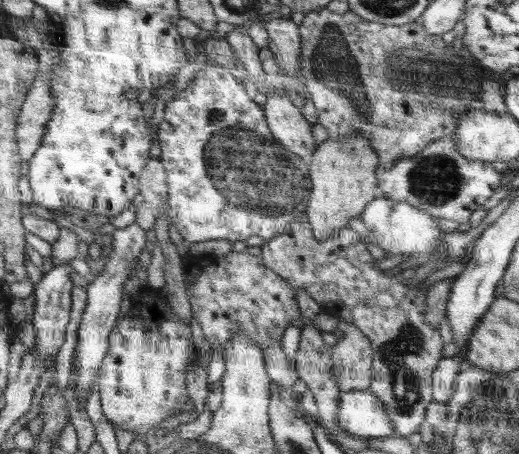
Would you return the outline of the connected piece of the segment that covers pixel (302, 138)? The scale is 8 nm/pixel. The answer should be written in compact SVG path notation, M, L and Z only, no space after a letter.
M278 91L267 94L263 110L267 127L284 148L305 160L312 157L316 149L313 125L303 118L301 109L292 104L288 95Z

